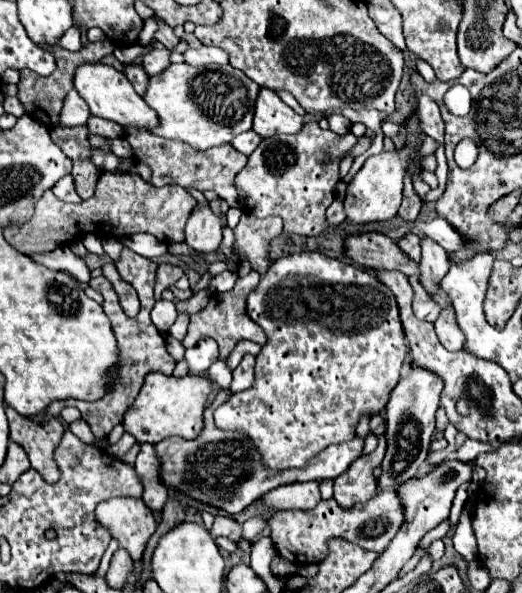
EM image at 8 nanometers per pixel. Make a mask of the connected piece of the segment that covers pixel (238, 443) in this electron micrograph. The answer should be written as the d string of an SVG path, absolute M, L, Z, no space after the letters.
M221 390L213 404L205 410L205 428L203 434L195 440L183 440L183 438L167 438L159 444L155 444L157 460L161 460L159 478L167 490L177 490L193 500L199 500L203 504L211 504L213 508L225 510L227 514L235 516L241 510L245 510L249 504L263 498L269 490L279 488L283 484L293 482L307 482L307 480L335 480L341 476L353 460L361 456L363 440L353 438L349 442L331 444L327 450L321 450L321 454L313 456L305 468L301 470L271 470L263 464L257 446L251 442L251 438L243 432L223 432L213 422L213 412L217 406L227 402L231 398L229 390Z

